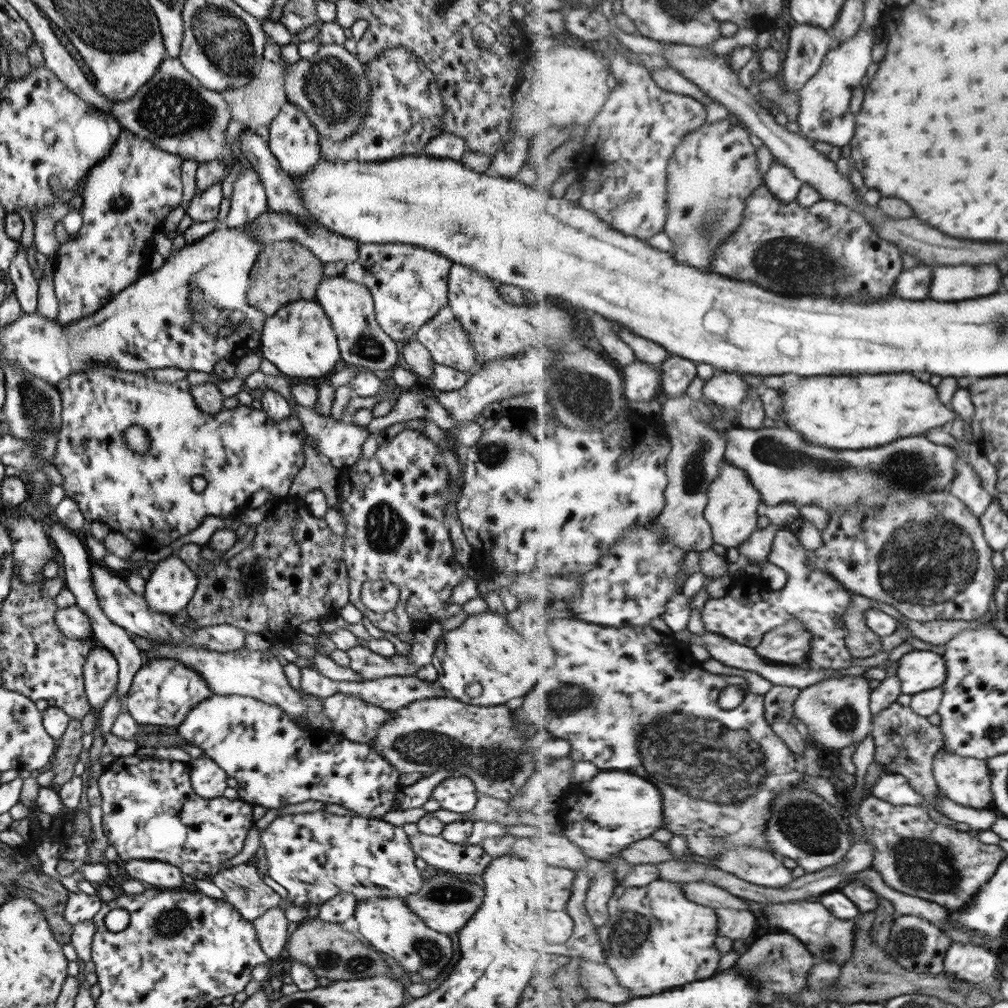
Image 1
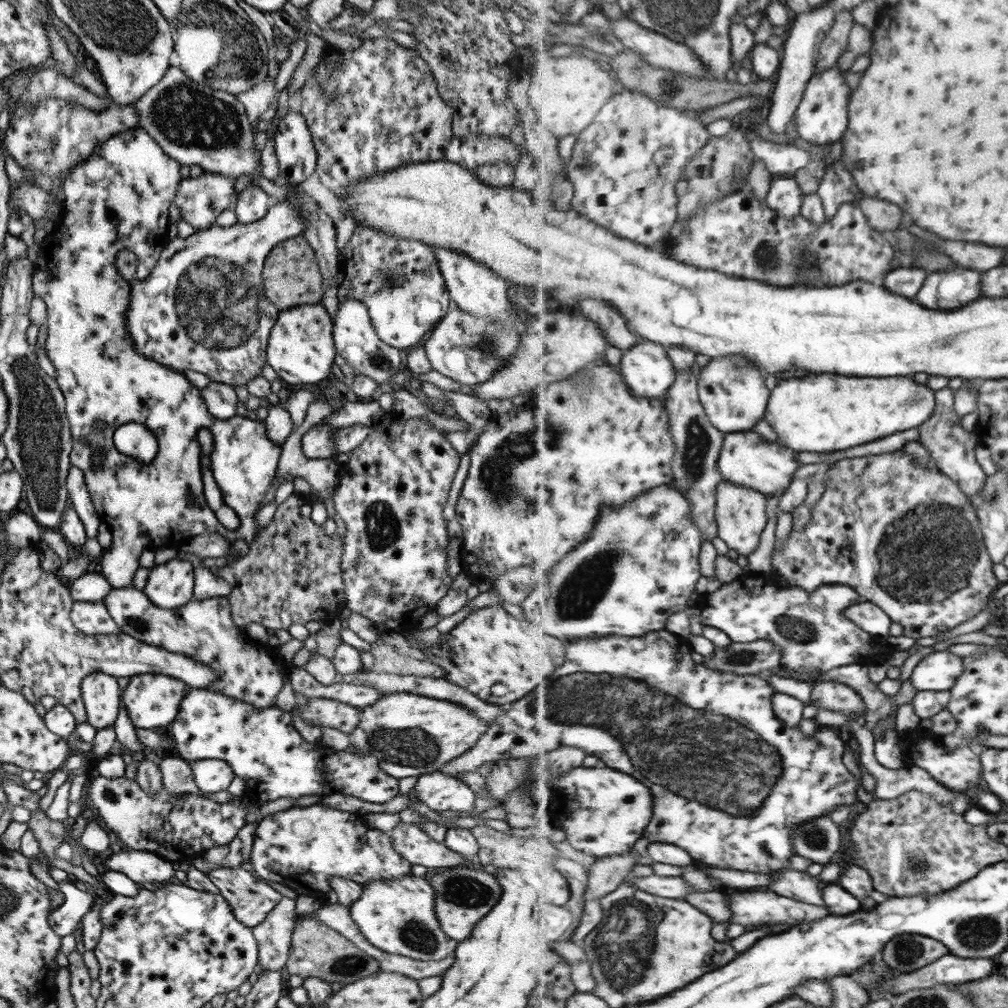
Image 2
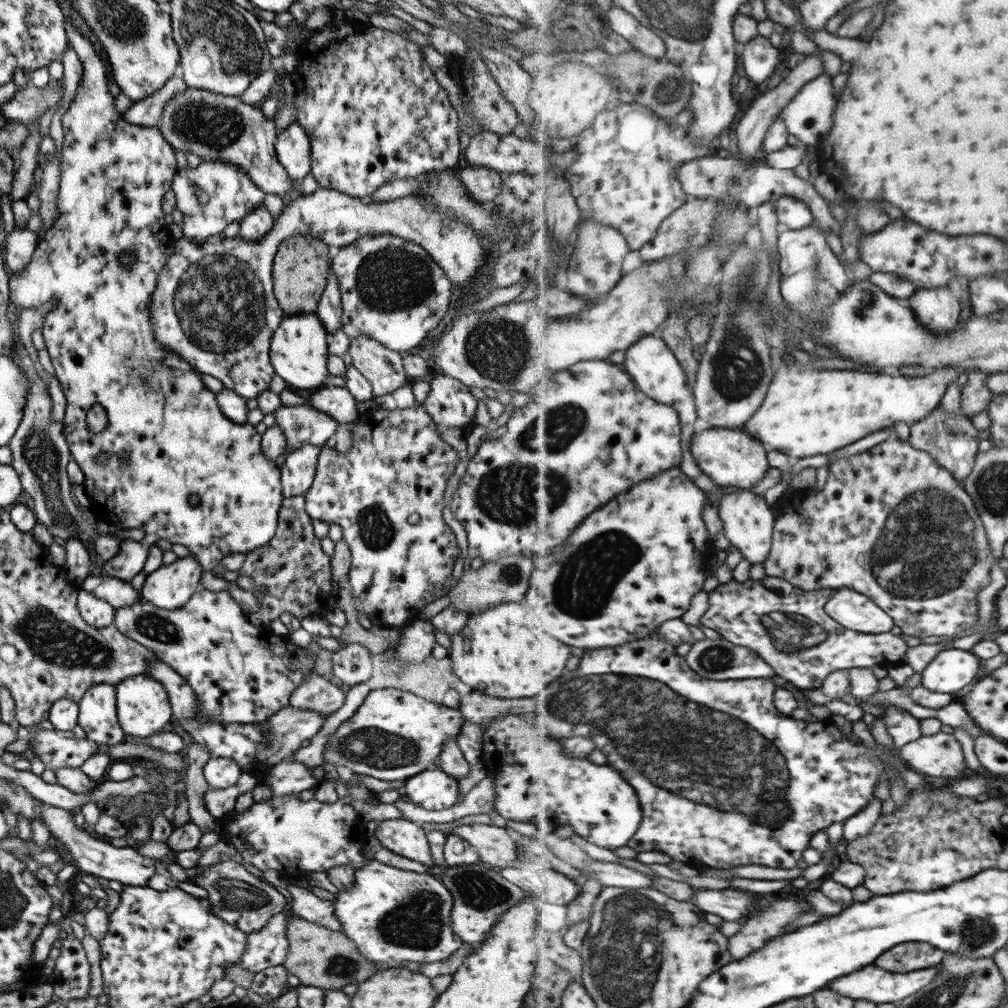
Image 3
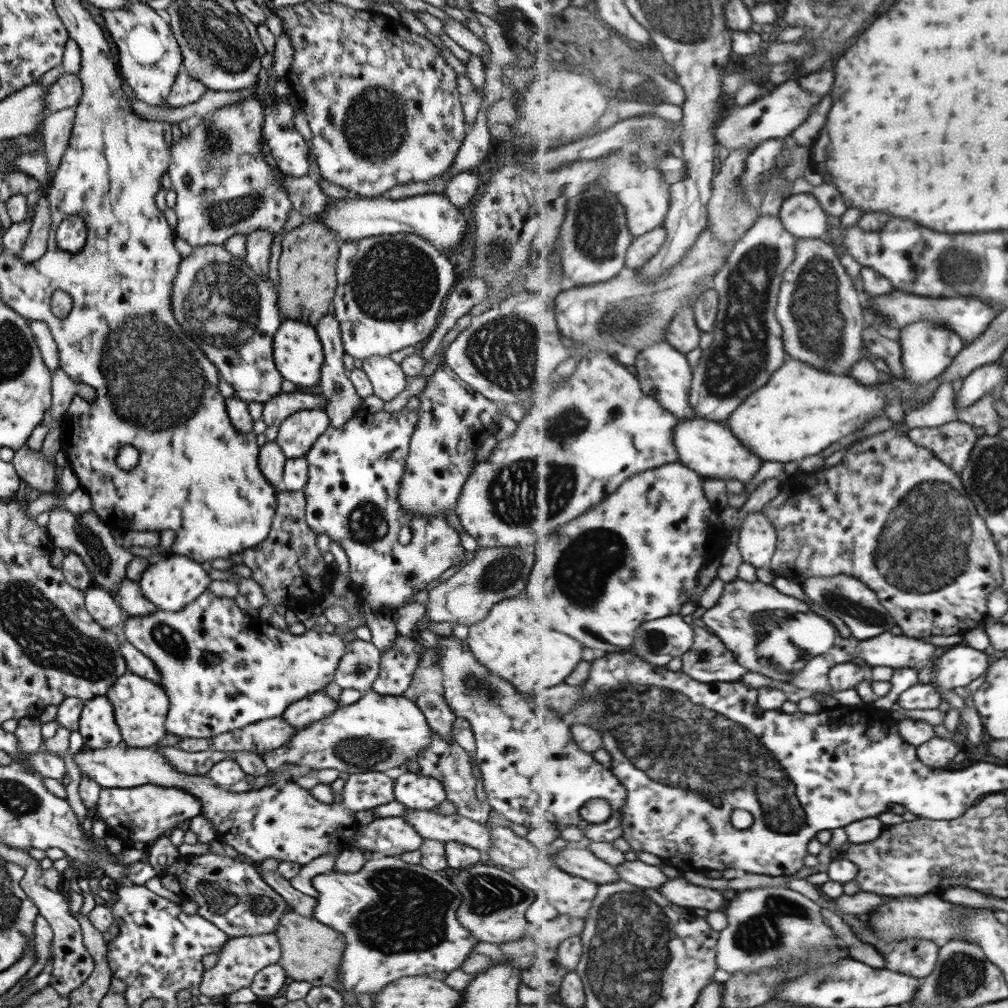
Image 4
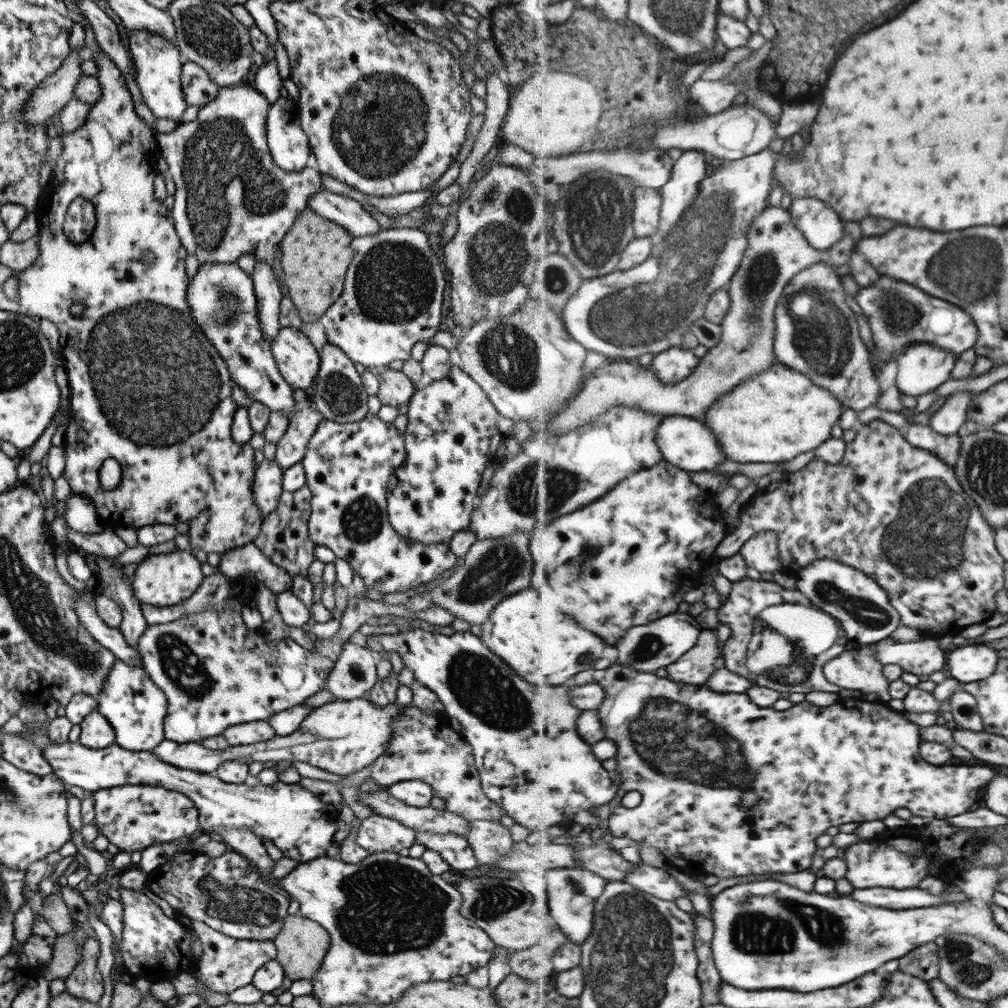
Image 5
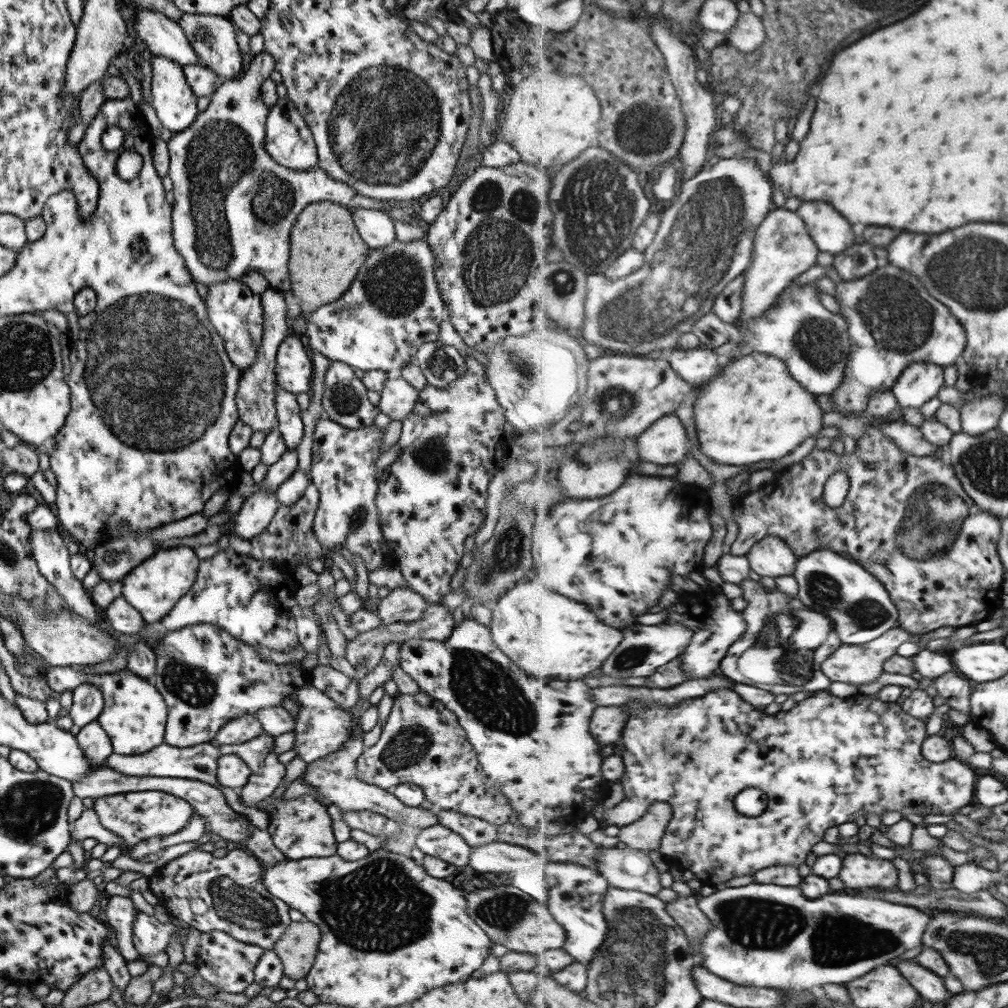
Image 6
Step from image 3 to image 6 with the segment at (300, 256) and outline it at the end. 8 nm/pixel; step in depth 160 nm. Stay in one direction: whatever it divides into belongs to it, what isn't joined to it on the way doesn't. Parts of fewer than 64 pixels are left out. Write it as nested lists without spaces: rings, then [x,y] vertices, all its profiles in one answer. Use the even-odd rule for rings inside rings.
[[[328,200],[312,202],[301,209],[291,227],[288,243],[286,267],[290,291],[298,301],[303,315],[338,300],[351,284],[368,250],[354,227],[347,207]]]

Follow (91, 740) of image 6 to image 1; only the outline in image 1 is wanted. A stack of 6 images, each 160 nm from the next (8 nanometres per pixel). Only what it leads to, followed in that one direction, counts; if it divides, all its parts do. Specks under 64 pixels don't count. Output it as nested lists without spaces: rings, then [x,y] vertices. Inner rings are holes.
[[[95,645],[82,666],[84,693],[91,707],[101,708],[116,688],[118,666],[115,657],[102,645]]]

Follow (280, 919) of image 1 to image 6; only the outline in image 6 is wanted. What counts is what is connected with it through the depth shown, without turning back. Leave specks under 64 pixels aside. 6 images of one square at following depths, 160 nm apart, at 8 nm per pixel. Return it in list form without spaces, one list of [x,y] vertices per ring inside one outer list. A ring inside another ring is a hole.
[[[217,930],[200,932],[195,965],[201,978],[217,990],[239,994],[249,983],[253,982],[253,967],[263,951],[264,949],[257,945],[235,940],[225,932]]]

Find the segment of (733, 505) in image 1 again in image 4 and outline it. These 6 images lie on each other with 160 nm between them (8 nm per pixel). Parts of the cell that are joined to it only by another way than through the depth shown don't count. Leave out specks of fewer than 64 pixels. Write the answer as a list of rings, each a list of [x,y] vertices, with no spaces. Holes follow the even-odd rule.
[[[761,511],[750,512],[740,524],[739,536],[744,562],[755,568],[769,568],[779,550],[779,534],[771,519]]]

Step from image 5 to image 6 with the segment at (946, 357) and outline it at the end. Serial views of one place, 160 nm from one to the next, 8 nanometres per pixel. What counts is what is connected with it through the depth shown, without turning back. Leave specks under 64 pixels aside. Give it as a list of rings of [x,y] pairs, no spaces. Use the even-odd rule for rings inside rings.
[[[927,362],[911,364],[892,386],[901,408],[921,408],[945,386],[943,367]]]

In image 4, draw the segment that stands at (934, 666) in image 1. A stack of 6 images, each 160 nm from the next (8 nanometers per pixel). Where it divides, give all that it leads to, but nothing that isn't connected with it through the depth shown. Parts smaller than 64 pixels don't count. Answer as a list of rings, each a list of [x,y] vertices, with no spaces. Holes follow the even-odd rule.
[[[966,644],[952,646],[939,657],[932,683],[952,691],[961,686],[969,686],[973,680],[986,674],[989,667],[989,655],[984,651]]]

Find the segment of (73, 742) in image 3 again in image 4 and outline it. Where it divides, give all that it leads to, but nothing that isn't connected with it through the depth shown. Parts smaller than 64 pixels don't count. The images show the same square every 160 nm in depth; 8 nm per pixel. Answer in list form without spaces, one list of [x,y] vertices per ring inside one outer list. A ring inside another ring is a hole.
[[[153,745],[152,748],[160,750],[166,763],[183,775],[204,775],[213,764],[228,758],[226,755],[228,751],[217,752],[213,749],[199,752],[187,752],[177,746]]]

